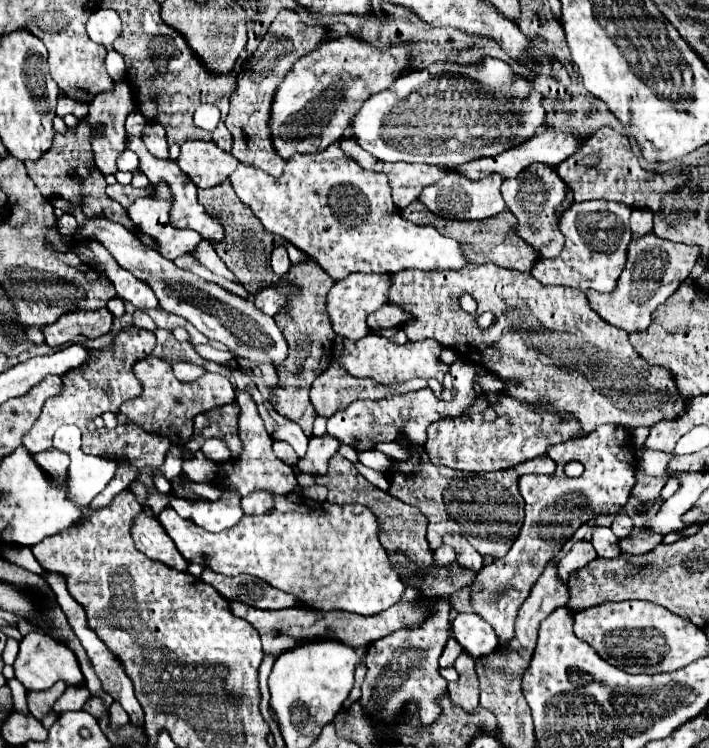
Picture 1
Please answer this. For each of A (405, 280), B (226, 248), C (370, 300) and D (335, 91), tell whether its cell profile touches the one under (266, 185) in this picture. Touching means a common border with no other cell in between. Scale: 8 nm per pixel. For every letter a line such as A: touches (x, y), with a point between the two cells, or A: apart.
A: touches (432, 270)
B: touches (251, 209)
C: touches (364, 272)
D: touches (314, 152)

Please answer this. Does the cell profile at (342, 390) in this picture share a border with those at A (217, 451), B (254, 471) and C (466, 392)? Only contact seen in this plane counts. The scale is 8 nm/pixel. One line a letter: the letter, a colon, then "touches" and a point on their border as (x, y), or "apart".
A: apart
B: apart
C: touches (377, 399)

